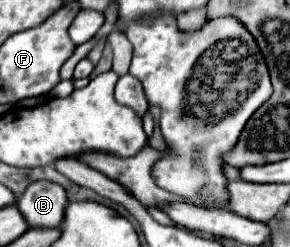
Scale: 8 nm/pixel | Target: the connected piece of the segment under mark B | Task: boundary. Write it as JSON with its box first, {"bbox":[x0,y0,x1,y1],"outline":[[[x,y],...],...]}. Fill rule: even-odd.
{"bbox":[16,181,66,229],"outline":[[[36,181],[28,185],[16,207],[30,229],[58,227],[60,219],[64,217],[66,191],[58,183]]]}

